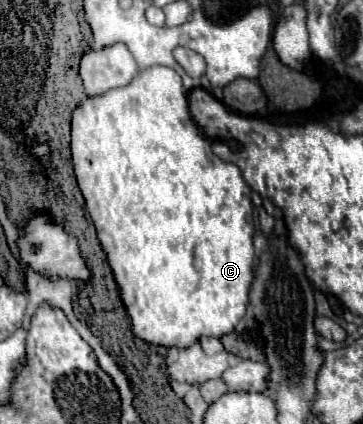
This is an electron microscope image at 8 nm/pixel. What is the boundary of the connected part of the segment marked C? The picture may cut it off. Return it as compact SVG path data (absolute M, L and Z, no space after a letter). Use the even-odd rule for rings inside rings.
M151 66L141 70L125 88L113 88L101 96L87 96L75 110L71 120L70 149L72 165L77 184L83 192L87 212L91 214L91 220L97 228L97 238L107 252L109 266L113 268L115 280L121 288L123 304L131 316L133 332L151 344L161 346L177 346L187 348L191 346L199 336L213 336L221 338L223 334L229 334L235 324L245 316L247 304L249 304L249 290L253 284L257 260L255 260L255 248L253 248L253 206L251 206L251 188L245 184L239 168L235 164L223 162L217 158L211 150L211 142L205 140L203 132L197 128L197 124L191 120L189 114L189 102L187 92L183 88L181 76L167 66Z

